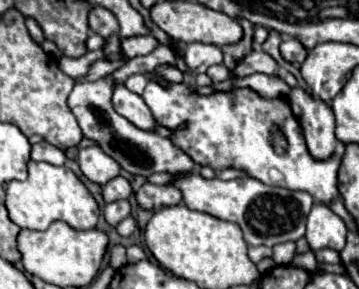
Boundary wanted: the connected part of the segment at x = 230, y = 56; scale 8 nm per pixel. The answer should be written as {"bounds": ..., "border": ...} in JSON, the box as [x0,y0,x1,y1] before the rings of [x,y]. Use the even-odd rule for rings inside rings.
{"bounds":[222,20,252,78],"border":[[[238,20],[240,26],[244,28],[244,38],[238,42],[238,44],[228,44],[222,48],[222,54],[224,54],[224,64],[228,66],[230,70],[230,78],[234,78],[234,66],[236,66],[236,60],[240,60],[242,56],[246,56],[248,52],[252,52],[252,24],[248,20]]]}

